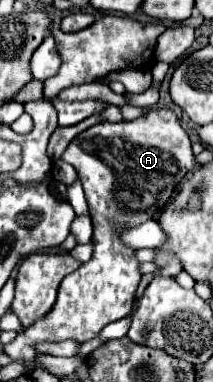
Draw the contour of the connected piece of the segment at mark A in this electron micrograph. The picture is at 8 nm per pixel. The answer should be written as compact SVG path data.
M151 109L147 115L141 115L133 121L121 121L121 123L105 121L105 123L93 125L85 129L83 133L79 133L69 143L61 159L75 167L85 191L85 199L91 209L93 227L95 227L93 229L93 257L91 261L83 263L77 271L73 271L69 277L65 277L57 293L57 301L53 309L45 317L29 325L29 329L25 331L29 333L29 345L37 341L63 341L63 339L73 339L73 341L83 343L83 341L95 339L105 325L129 315L137 285L141 281L141 273L139 273L139 261L135 259L133 249L125 247L119 241L117 231L125 227L135 227L153 219L155 213L159 213L165 207L165 203L171 199L179 181L191 171L191 167L197 167L193 159L189 135L185 133L177 115L171 109Z

